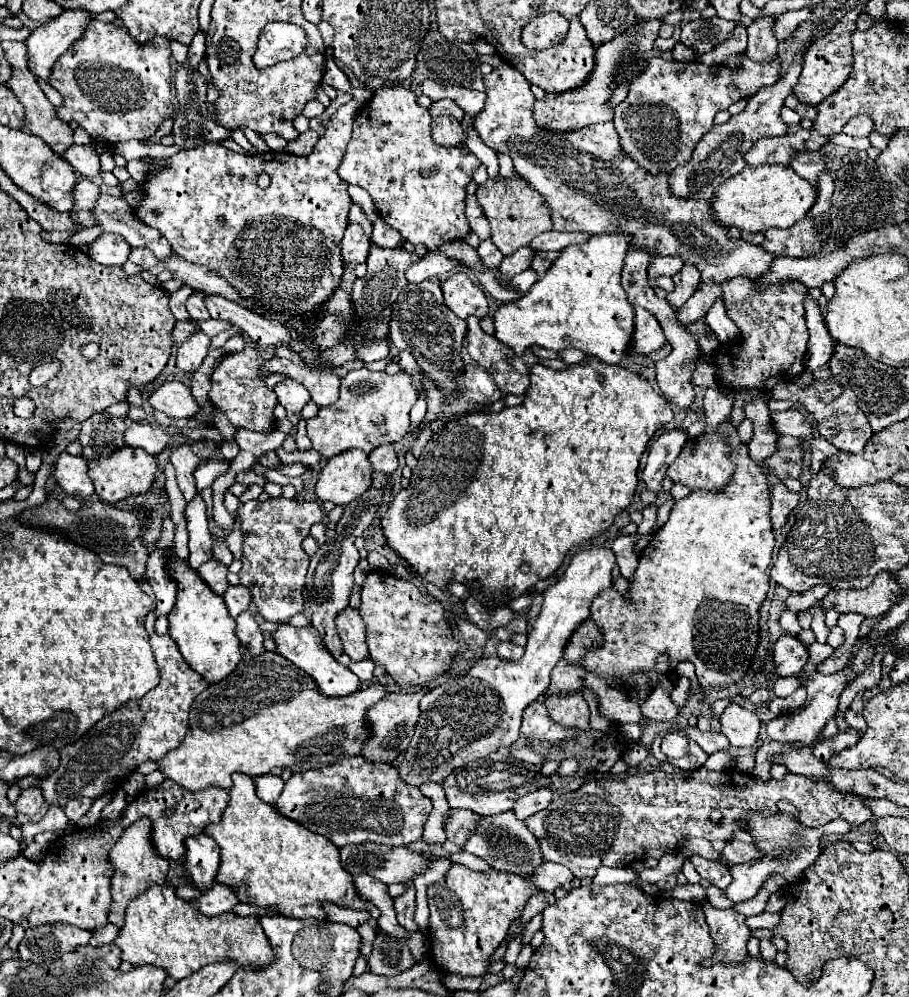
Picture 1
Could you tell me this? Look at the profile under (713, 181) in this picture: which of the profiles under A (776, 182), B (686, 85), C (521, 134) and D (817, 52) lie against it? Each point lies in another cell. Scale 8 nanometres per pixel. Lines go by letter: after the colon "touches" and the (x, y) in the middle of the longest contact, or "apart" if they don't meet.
A: touches (722, 182)
B: touches (692, 152)
C: touches (682, 196)
D: touches (801, 65)

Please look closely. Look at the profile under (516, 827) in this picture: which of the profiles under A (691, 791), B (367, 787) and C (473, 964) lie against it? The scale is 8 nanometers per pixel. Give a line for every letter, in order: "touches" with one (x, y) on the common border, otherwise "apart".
A: touches (538, 840)
B: apart
C: touches (510, 872)

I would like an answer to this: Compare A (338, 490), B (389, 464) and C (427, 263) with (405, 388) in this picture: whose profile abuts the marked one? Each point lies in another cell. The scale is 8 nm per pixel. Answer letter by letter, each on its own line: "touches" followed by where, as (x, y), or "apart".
A: touches (347, 449)
B: touches (381, 445)
C: apart

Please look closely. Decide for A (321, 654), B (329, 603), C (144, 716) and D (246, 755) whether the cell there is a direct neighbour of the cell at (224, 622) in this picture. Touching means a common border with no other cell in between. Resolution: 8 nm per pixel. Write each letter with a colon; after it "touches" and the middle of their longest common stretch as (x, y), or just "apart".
A: apart
B: apart
C: touches (185, 660)
D: touches (229, 675)

